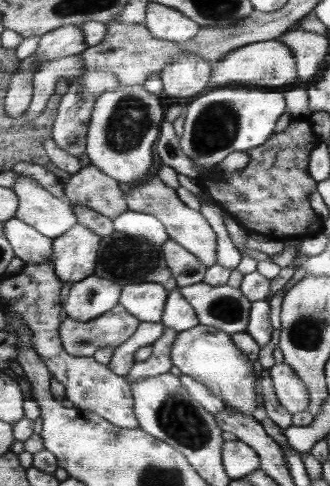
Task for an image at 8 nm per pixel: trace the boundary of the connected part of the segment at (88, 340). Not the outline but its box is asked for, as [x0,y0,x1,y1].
[61,305,143,357]

